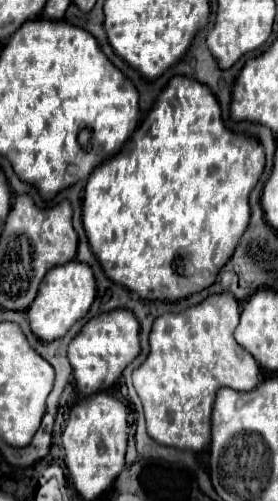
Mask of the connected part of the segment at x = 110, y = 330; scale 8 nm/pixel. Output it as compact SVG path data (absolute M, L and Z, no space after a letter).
M113 310L91 318L81 332L71 340L67 356L73 368L75 388L83 396L93 396L111 388L127 364L131 364L141 352L139 346L139 322L129 310Z

